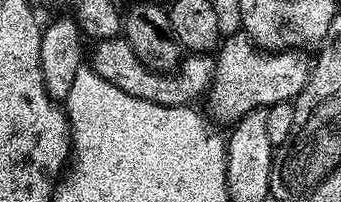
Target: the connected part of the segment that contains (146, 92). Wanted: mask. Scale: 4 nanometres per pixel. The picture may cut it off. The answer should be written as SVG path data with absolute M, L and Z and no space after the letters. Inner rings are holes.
M125 38L99 40L94 46L94 53L91 56L89 53L88 56L89 67L108 82L112 82L112 86L120 86L124 94L132 94L136 98L144 98L148 102L156 102L162 106L190 106L201 101L210 90L210 83L214 77L213 55L190 54L177 68L168 72L158 72L147 66L140 58L136 58L136 50L132 50L132 46Z

